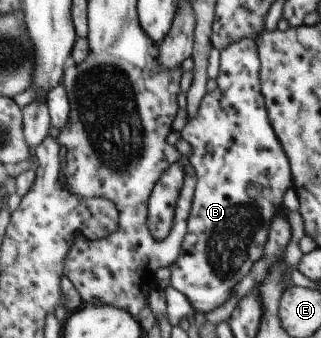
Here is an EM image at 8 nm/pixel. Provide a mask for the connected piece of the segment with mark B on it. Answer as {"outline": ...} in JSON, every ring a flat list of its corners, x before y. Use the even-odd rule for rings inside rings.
{"outline":[[244,38,244,40,238,40,238,42,230,44,226,50,222,50,222,52,220,52,219,74,216,78,216,82,218,83,216,90,209,92,204,96,202,102,200,102,198,114,189,118,188,124,181,130,181,138,186,140,186,142,190,144,190,148,192,148,189,161,195,168,197,184,195,186,190,216,187,220,187,233,182,241,182,252,180,253,179,259,176,260,172,266,169,266,171,272,170,284,172,287,176,288,178,292,182,292,182,294,188,298,190,304,194,307,195,312,208,314,208,312,211,312,214,308,222,306,222,304,231,297,234,286,236,286,236,284,252,270,254,262,262,258,264,246,266,246,270,230,270,224,272,224,272,218,276,216,278,210,281,210,284,207,282,201,286,190,288,190,288,188,294,188,290,161,288,160,288,156,286,156,286,152,284,152,284,149,282,148,282,143,276,136,268,118,264,96,262,96,261,92,260,67,260,58,258,56,255,40],[256,186,260,187,260,194,258,194,256,198,252,198,252,196,248,194,248,189,256,188]]}

